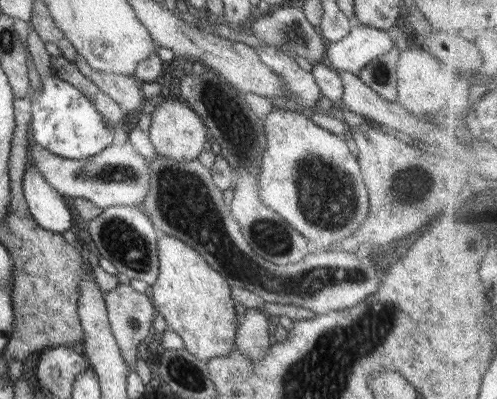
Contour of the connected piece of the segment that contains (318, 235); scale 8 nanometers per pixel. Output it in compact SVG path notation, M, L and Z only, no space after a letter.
M273 109L263 121L263 133L265 133L265 141L267 147L263 157L265 157L260 175L260 196L261 199L269 206L272 207L287 223L290 223L301 235L304 235L311 245L315 249L328 249L331 244L335 244L351 234L354 234L360 225L367 219L369 213L368 191L363 181L363 176L358 164L358 159L351 154L349 147L345 143L343 136L337 136L336 134L329 133L325 129L321 129L320 126L315 125L309 118L308 113L288 109Z

